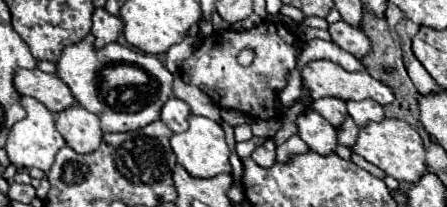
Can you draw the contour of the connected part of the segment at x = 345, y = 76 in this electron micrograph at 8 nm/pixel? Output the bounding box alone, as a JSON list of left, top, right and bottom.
[302,60,394,106]

